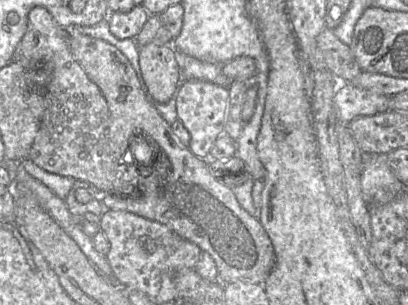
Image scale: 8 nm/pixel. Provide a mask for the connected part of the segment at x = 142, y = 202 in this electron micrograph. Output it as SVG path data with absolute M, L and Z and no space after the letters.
M76 28L69 29L69 48L73 58L80 64L88 78L99 87L107 101L109 144L114 158L122 160L126 149L129 148L128 154L132 155L132 162L130 163L133 165L132 169L137 169L139 176L141 176L140 172L144 175L140 193L124 196L113 193L101 194L102 204L109 210L127 211L159 222L183 239L196 244L202 252L210 254L214 259L218 278L222 284L244 281L264 286L275 264L274 248L268 234L259 219L242 208L233 191L218 182L212 175L208 166L209 159L200 159L188 147L179 144L171 125L147 100L128 58L112 44L80 33Z

